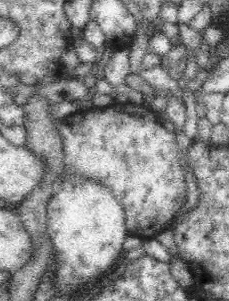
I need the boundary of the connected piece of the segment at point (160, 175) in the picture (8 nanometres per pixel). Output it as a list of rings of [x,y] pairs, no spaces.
[[[113,102],[106,107],[88,108],[61,118],[57,128],[64,144],[64,165],[58,178],[72,172],[107,186],[123,206],[129,235],[152,238],[171,226],[175,210],[185,200],[187,186],[175,135],[165,129],[156,111],[144,104]]]

